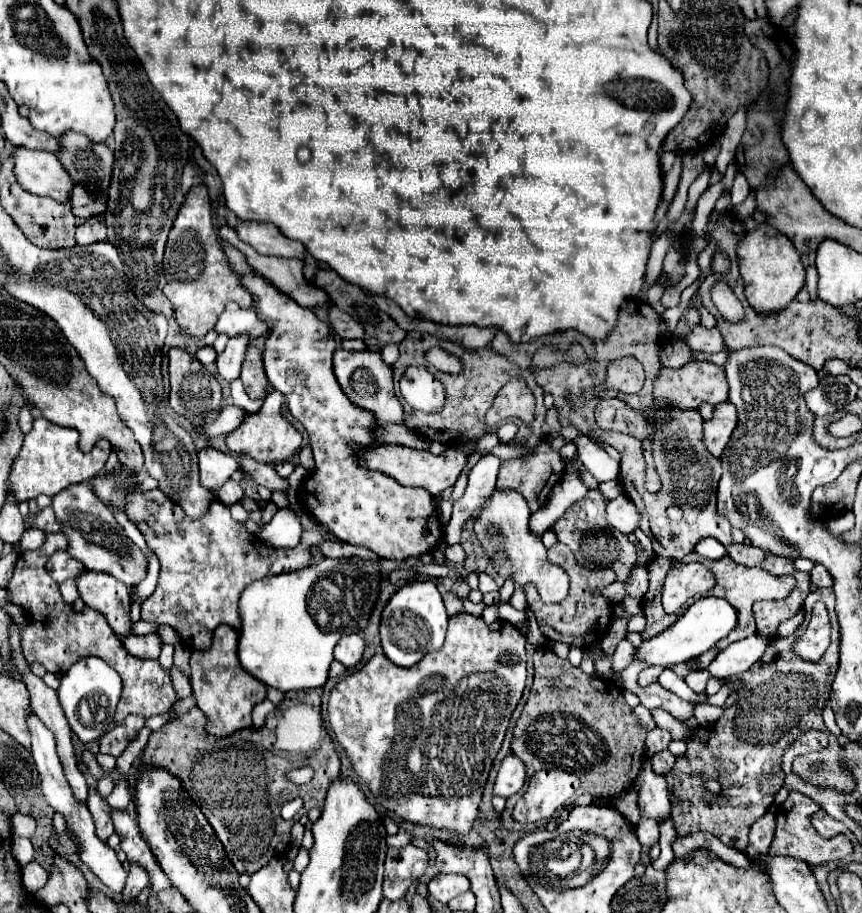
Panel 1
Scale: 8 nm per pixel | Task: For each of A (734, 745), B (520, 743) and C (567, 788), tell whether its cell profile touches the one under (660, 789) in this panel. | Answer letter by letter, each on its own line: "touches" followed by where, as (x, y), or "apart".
A: touches (668, 791)
B: touches (639, 770)
C: apart

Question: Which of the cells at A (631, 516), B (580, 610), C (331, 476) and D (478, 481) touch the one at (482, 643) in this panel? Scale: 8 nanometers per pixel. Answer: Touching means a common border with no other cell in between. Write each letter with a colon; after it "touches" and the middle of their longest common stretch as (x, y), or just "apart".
A: apart
B: apart
C: apart
D: apart

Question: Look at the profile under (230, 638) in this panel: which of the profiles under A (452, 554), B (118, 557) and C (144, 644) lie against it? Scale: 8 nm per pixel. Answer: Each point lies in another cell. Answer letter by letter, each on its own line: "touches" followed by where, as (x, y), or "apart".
A: apart
B: apart
C: apart

